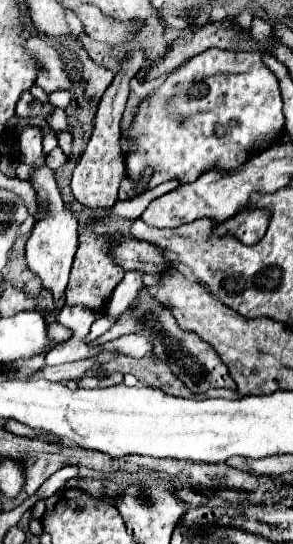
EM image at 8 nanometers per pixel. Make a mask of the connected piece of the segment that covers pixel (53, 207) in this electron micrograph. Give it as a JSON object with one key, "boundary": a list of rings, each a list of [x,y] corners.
{"boundary":[[[24,128],[20,132],[18,150],[20,150],[22,164],[32,166],[30,184],[36,190],[36,200],[38,200],[38,220],[32,228],[30,238],[26,240],[26,262],[28,262],[28,268],[42,280],[44,288],[54,296],[54,302],[60,302],[64,298],[72,260],[78,248],[76,212],[70,210],[68,204],[62,200],[62,194],[56,184],[56,174],[54,170],[46,166],[46,156],[42,152],[42,136],[38,128]]]}

